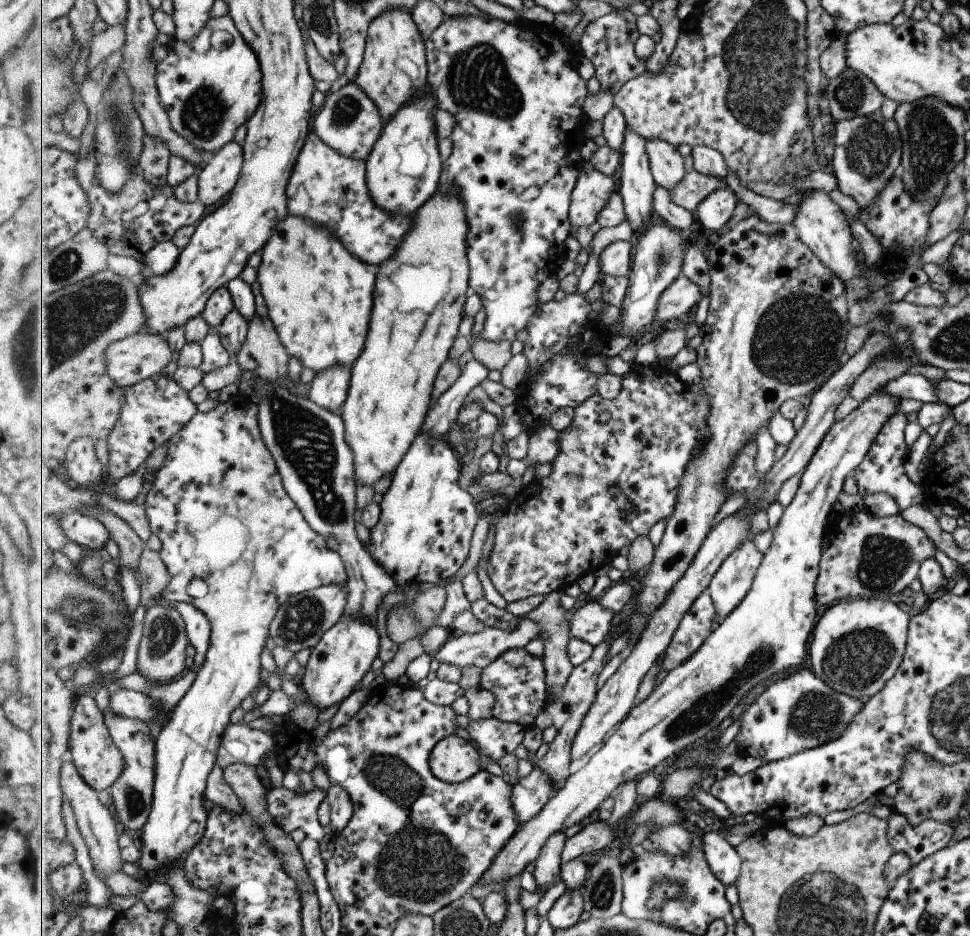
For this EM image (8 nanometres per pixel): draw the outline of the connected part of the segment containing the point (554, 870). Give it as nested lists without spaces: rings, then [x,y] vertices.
[[[558,831],[550,837],[546,846],[542,849],[533,876],[536,880],[538,890],[548,882],[553,882],[562,872],[562,853],[568,842],[567,834]]]

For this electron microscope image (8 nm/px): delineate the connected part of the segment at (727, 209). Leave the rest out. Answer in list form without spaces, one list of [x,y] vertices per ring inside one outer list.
[[[729,184],[723,189],[717,190],[696,211],[697,225],[721,233],[727,222],[733,218],[733,212],[735,212],[738,200],[739,198],[737,198],[736,193],[730,188]]]

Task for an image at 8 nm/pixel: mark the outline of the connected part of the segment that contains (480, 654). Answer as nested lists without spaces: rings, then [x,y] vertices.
[[[519,617],[519,626],[515,630],[499,629],[496,627],[487,627],[483,632],[476,634],[463,633],[461,636],[450,640],[433,656],[440,664],[451,664],[463,669],[464,667],[474,665],[484,670],[490,666],[499,656],[502,656],[510,649],[523,649],[533,640],[540,639],[540,627],[529,618]]]

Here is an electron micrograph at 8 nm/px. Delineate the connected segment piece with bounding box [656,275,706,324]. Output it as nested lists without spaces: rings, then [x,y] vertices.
[[[683,275],[663,294],[656,320],[662,324],[681,318],[683,314],[697,308],[703,298],[706,298],[706,292],[702,286]]]

